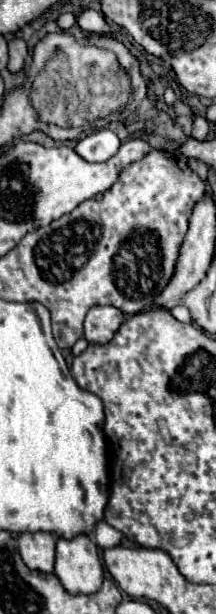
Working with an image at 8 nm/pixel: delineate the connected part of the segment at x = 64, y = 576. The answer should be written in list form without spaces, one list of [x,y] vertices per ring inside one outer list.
[[[80,533],[72,539],[60,537],[56,543],[54,573],[70,593],[96,593],[102,585],[104,573],[92,535]]]

